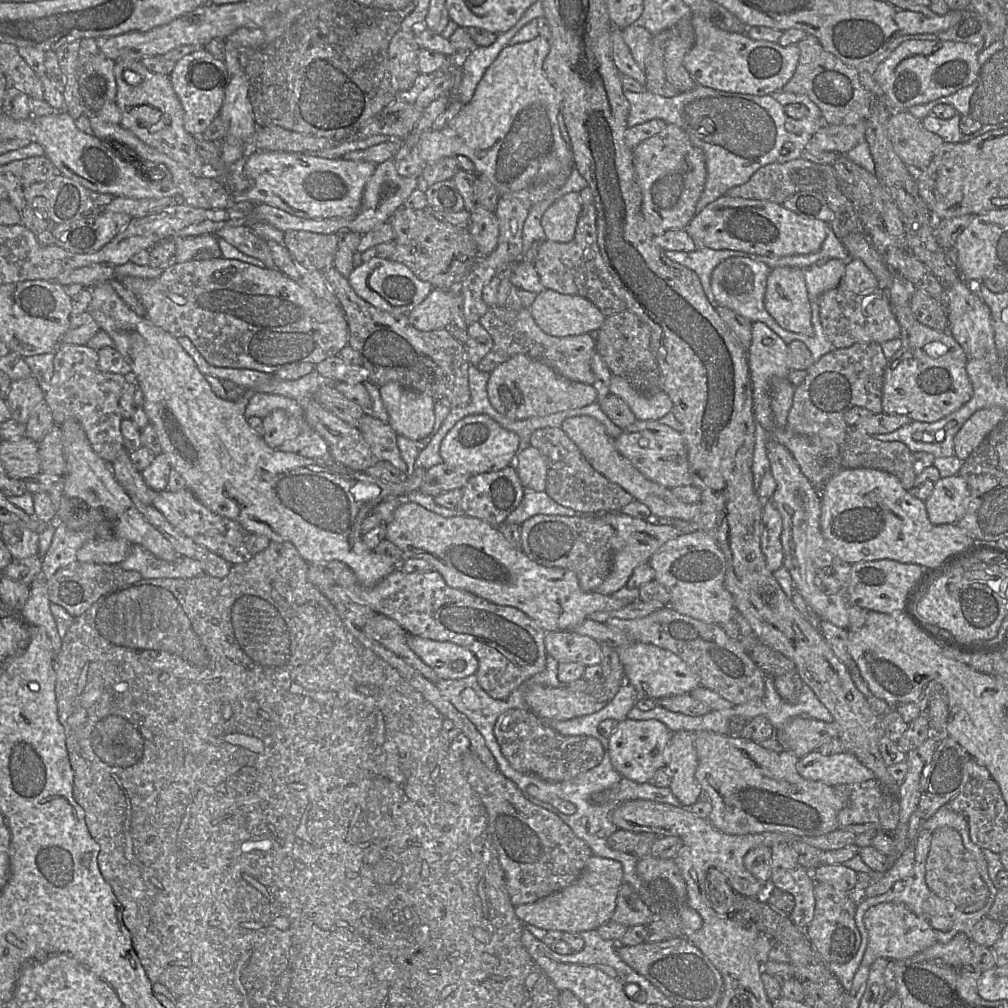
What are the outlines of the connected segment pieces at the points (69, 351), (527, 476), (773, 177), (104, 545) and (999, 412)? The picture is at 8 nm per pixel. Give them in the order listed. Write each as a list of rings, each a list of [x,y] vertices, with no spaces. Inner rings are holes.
[[[60,344],[54,352],[53,376],[44,398],[51,409],[54,424],[61,425],[69,418],[77,420],[92,449],[111,465],[118,453],[125,449],[120,429],[123,418],[119,400],[128,380],[120,374],[100,371],[98,352],[86,345]]]
[[[530,445],[518,452],[514,458],[514,467],[525,489],[545,491],[548,466],[546,458],[537,448]]]
[[[801,157],[784,163],[771,163],[759,168],[742,185],[733,187],[725,195],[751,200],[764,200],[781,204],[801,191],[823,193],[831,188],[839,188],[834,168],[830,164],[817,164]]]
[[[92,539],[77,552],[77,561],[96,564],[119,564],[130,553],[132,545],[124,539]]]
[[[999,406],[975,412],[954,437],[955,456],[961,461],[966,460],[1004,418],[1006,412],[1004,408]]]

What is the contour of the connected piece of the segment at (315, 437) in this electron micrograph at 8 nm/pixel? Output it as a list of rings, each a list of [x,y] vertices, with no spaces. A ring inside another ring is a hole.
[[[303,423],[303,430],[295,439],[286,441],[279,449],[309,459],[331,460],[325,440],[306,423]]]

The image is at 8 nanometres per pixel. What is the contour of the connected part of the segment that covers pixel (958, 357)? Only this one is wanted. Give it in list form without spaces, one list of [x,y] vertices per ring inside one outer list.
[[[850,233],[842,240],[850,258],[860,259],[878,280],[878,287],[887,292],[893,313],[900,326],[901,348],[888,359],[882,389],[882,410],[886,414],[905,415],[913,421],[932,423],[960,409],[973,394],[966,366],[969,361],[965,351],[948,331],[938,331],[921,324],[911,310],[911,297],[916,290],[907,280],[892,271],[882,255],[872,246],[865,233]]]

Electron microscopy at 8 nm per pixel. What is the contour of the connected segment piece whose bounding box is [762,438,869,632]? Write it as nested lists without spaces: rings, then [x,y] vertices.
[[[770,438],[766,444],[766,451],[770,462],[770,470],[776,481],[776,490],[771,499],[762,500],[771,500],[781,515],[783,528],[780,540],[784,553],[784,567],[789,571],[795,589],[804,597],[821,620],[827,620],[849,632],[860,629],[865,624],[869,611],[852,604],[849,600],[848,585],[851,564],[833,555],[825,546],[820,528],[821,501],[819,491],[803,475],[786,447]]]

